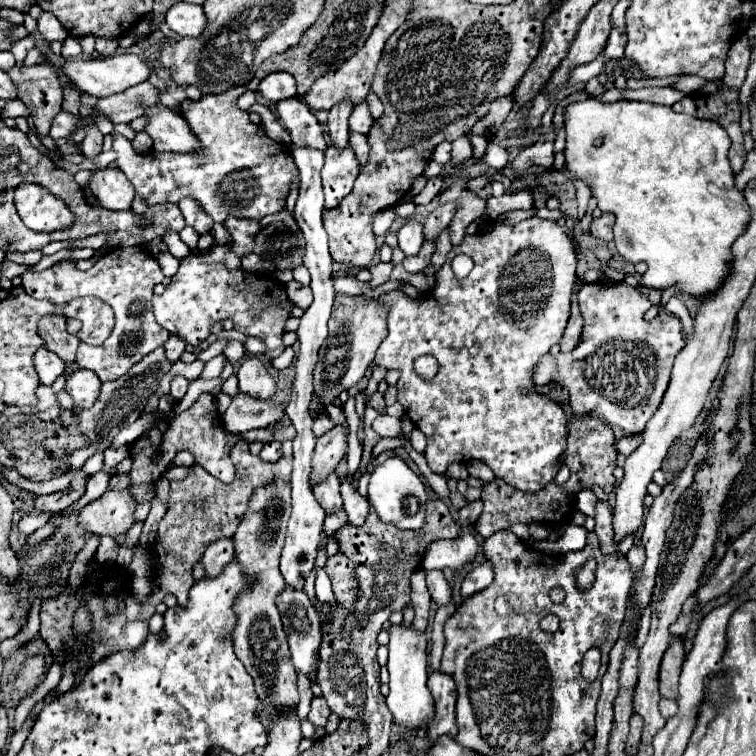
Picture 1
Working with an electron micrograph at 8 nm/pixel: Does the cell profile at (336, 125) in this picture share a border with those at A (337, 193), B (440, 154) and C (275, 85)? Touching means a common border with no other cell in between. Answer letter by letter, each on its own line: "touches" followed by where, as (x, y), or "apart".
A: touches (337, 148)
B: apart
C: apart

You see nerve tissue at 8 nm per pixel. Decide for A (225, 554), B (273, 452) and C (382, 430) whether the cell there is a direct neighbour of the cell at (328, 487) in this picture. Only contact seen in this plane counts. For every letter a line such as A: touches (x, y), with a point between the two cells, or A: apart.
A: apart
B: apart
C: apart

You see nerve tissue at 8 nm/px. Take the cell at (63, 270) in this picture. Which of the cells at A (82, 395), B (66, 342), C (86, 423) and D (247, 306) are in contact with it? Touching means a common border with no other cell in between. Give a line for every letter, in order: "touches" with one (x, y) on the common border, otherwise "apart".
A: touches (94, 372)
B: touches (76, 351)
C: touches (132, 365)
D: touches (155, 318)

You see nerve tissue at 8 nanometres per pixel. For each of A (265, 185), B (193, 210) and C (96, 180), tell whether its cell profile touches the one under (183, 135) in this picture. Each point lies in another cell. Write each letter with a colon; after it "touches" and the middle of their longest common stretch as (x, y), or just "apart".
A: touches (193, 135)
B: apart
C: apart

